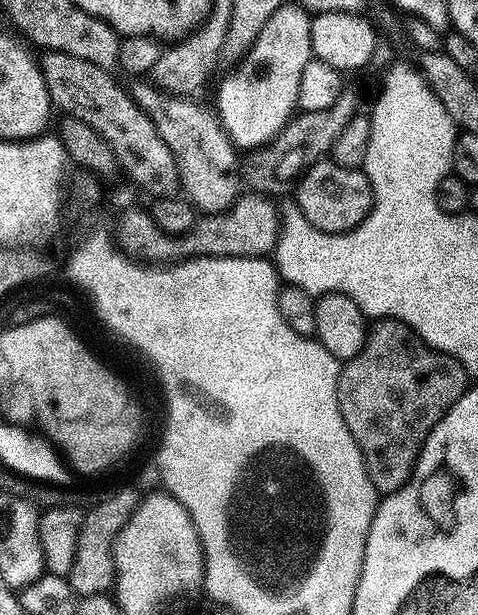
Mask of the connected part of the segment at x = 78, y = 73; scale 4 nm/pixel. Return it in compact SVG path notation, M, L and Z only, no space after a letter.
M48 51L43 56L44 61L42 57L39 66L44 72L48 97L59 112L61 109L61 114L76 118L90 128L96 129L110 145L138 145L144 139L148 139L148 149L152 149L154 163L160 163L162 159L162 171L170 173L172 186L177 190L180 189L180 172L170 147L162 143L162 135L158 135L148 114L133 101L131 92L127 88L124 90L112 78L113 74L109 70L98 67L86 59L78 59L65 53Z

